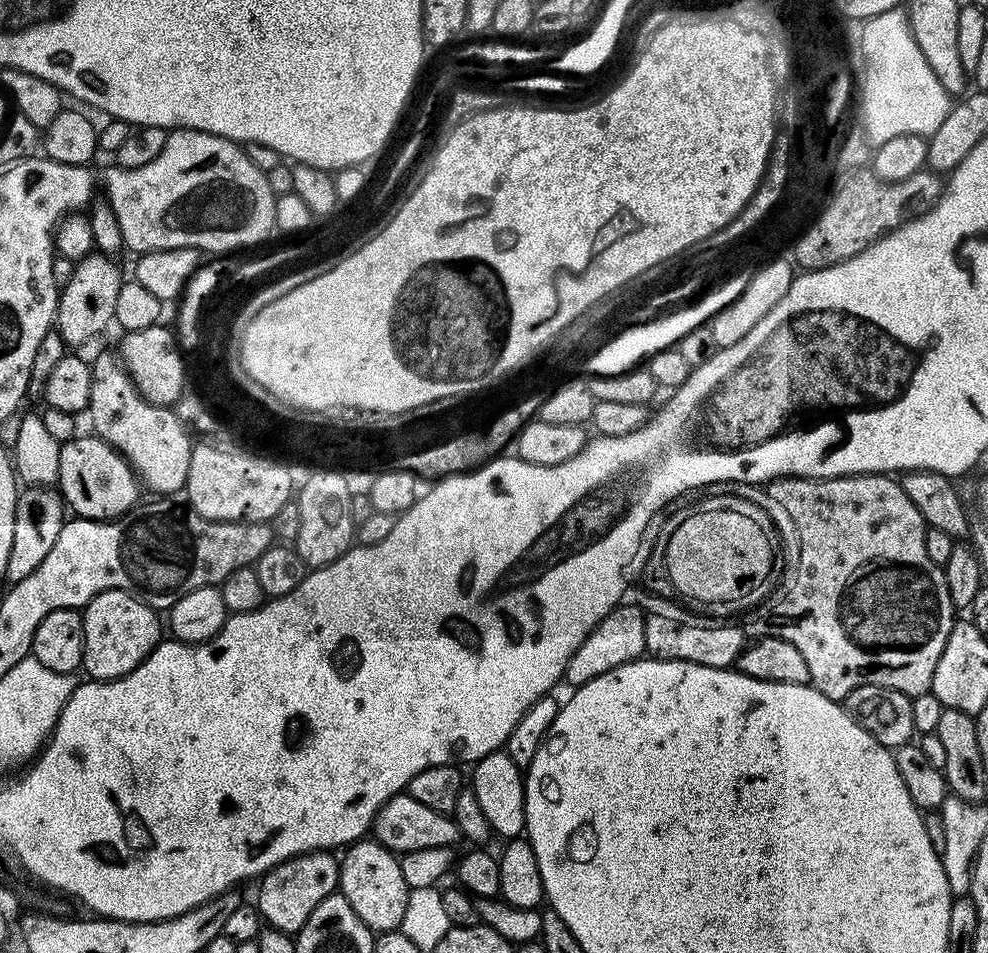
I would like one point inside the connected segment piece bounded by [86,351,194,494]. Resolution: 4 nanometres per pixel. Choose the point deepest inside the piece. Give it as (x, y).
(153, 440)

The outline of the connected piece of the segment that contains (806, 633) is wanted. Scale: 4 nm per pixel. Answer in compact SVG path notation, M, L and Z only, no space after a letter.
M888 474L870 476L839 476L829 480L809 480L807 476L781 476L767 485L767 494L777 508L787 510L790 518L794 518L794 526L798 526L800 539L800 564L794 569L796 584L788 588L788 593L769 610L768 613L747 613L748 621L743 621L744 635L748 638L761 636L777 636L790 646L794 646L806 662L806 670L810 670L811 687L818 689L823 696L843 702L858 686L890 686L890 690L902 690L907 696L917 696L932 691L934 666L938 666L938 658L942 658L942 646L946 646L946 638L950 638L950 630L954 623L954 609L950 602L950 590L946 590L946 578L941 565L930 562L930 554L926 554L926 534L928 528L924 516L918 514L918 506L906 498L906 490L902 490L900 480Z

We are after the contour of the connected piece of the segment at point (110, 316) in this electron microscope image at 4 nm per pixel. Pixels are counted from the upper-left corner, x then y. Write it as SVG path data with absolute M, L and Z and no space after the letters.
M93 254L75 265L70 283L59 293L54 321L65 345L72 347L73 344L76 347L73 349L80 350L99 332L106 331L108 323L113 323L122 287L120 268L116 263L113 257Z

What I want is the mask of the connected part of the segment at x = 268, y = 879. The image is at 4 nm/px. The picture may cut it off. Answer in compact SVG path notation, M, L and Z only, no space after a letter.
M331 851L307 852L305 856L290 858L264 873L259 881L260 893L254 897L261 921L279 932L300 932L302 926L306 926L306 918L314 914L314 906L340 887L340 860L332 856L335 855Z

